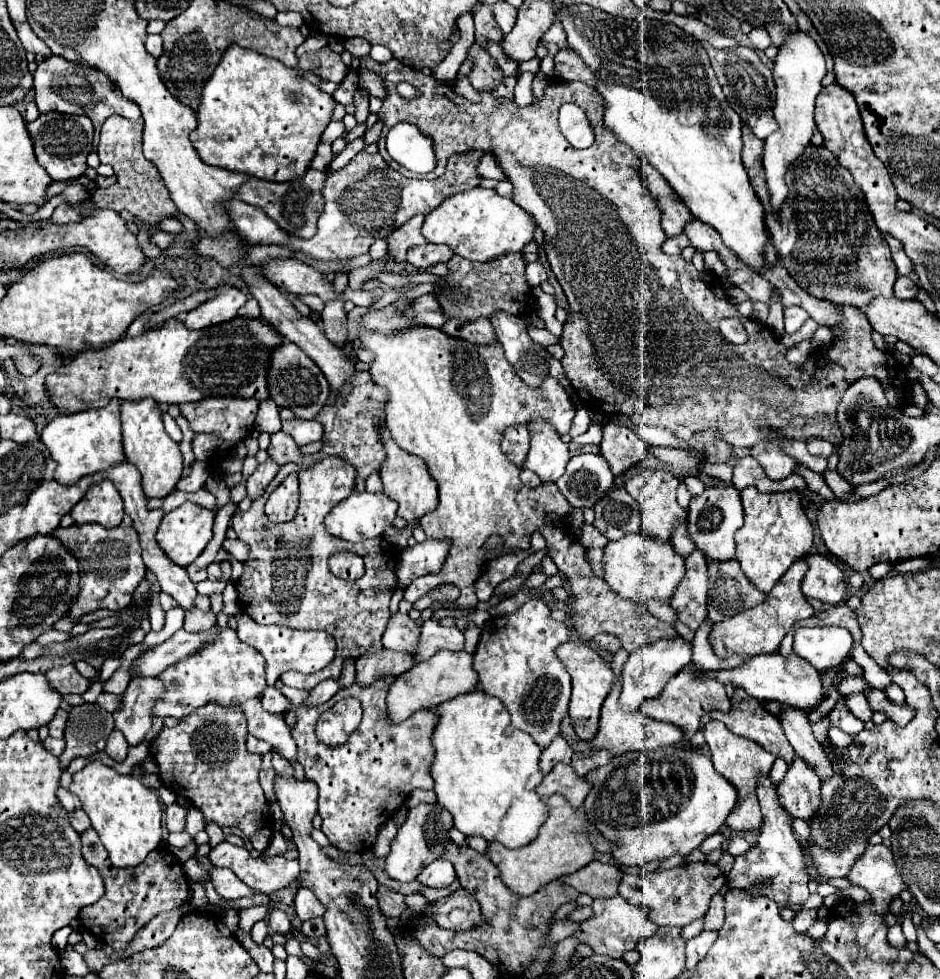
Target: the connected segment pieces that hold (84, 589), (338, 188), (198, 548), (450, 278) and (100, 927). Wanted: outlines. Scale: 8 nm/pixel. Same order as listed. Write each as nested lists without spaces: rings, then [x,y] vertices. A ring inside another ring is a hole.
[[[72,524],[70,528],[58,528],[54,536],[74,554],[80,562],[80,592],[72,602],[68,616],[74,624],[80,622],[82,614],[90,614],[94,610],[118,610],[126,608],[132,602],[132,594],[138,584],[144,580],[146,568],[142,562],[142,548],[138,542],[138,532],[130,526],[116,526],[116,528],[100,528],[100,524]]]
[[[363,149],[358,152],[352,162],[338,170],[336,174],[328,174],[326,186],[324,186],[324,214],[318,220],[318,232],[310,240],[300,240],[298,236],[290,236],[284,230],[278,228],[278,224],[264,216],[264,212],[256,206],[250,206],[240,200],[232,200],[224,204],[228,208],[228,214],[236,226],[236,232],[248,242],[248,244],[284,244],[290,246],[296,252],[304,252],[310,258],[316,260],[350,260],[354,256],[366,254],[368,248],[380,240],[390,236],[400,224],[408,222],[416,214],[428,214],[440,202],[456,192],[470,190],[474,186],[480,186],[482,176],[476,172],[476,166],[480,158],[486,152],[462,152],[456,154],[454,160],[448,160],[444,176],[436,180],[420,180],[420,178],[406,178],[400,172],[392,170],[380,154],[368,154]]]
[[[186,502],[162,518],[156,542],[174,564],[186,568],[200,556],[212,538],[212,524],[212,510]]]
[[[512,252],[492,262],[470,262],[460,256],[452,256],[448,262],[448,274],[442,276],[442,282],[434,284],[432,294],[436,296],[446,318],[456,318],[462,322],[476,322],[478,318],[492,318],[498,310],[526,316],[536,312],[536,298],[530,294],[526,282],[526,260],[522,252]]]
[[[88,828],[80,834],[82,838],[82,856],[84,860],[98,868],[100,876],[104,878],[106,892],[102,900],[96,904],[90,904],[80,910],[80,924],[90,930],[90,934],[102,942],[112,946],[116,952],[124,952],[124,948],[132,942],[136,932],[146,926],[154,916],[160,912],[168,912],[172,908],[182,906],[190,900],[190,886],[182,868],[182,862],[176,860],[176,856],[168,850],[154,850],[146,856],[146,860],[136,868],[114,868],[110,866],[108,852],[104,844],[98,838],[98,832],[94,828]],[[178,866],[178,870],[176,870]]]

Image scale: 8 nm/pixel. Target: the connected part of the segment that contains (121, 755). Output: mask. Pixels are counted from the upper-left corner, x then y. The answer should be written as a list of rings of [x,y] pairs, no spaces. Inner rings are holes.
[[[112,732],[112,736],[108,736],[108,742],[106,742],[106,750],[104,750],[112,760],[116,762],[122,762],[126,758],[126,752],[128,752],[128,742],[124,740],[124,736],[120,736],[120,732]]]

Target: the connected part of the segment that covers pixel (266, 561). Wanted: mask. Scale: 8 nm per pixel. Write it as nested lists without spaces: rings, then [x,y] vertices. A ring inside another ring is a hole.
[[[330,456],[308,470],[300,470],[296,464],[286,464],[280,468],[266,492],[280,486],[280,482],[292,472],[296,472],[300,480],[300,506],[292,522],[270,524],[268,516],[264,514],[268,494],[256,500],[248,512],[236,512],[232,518],[234,532],[250,546],[250,558],[244,562],[244,574],[236,582],[236,590],[240,606],[244,606],[242,610],[254,622],[278,624],[298,630],[324,630],[336,640],[336,656],[324,670],[314,674],[284,672],[280,676],[286,686],[312,690],[322,680],[338,680],[348,658],[356,660],[364,654],[382,650],[380,638],[390,620],[388,604],[396,590],[396,564],[400,552],[396,552],[384,538],[352,544],[328,536],[324,528],[326,514],[352,494],[356,470],[348,462]],[[336,552],[360,554],[366,566],[366,574],[354,582],[336,578],[328,568],[328,558]]]

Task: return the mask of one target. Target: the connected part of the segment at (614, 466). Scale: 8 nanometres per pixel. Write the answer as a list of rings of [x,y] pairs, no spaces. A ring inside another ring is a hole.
[[[606,424],[602,432],[604,440],[600,444],[600,454],[608,462],[614,476],[624,474],[626,470],[630,470],[646,458],[648,444],[630,428]]]

